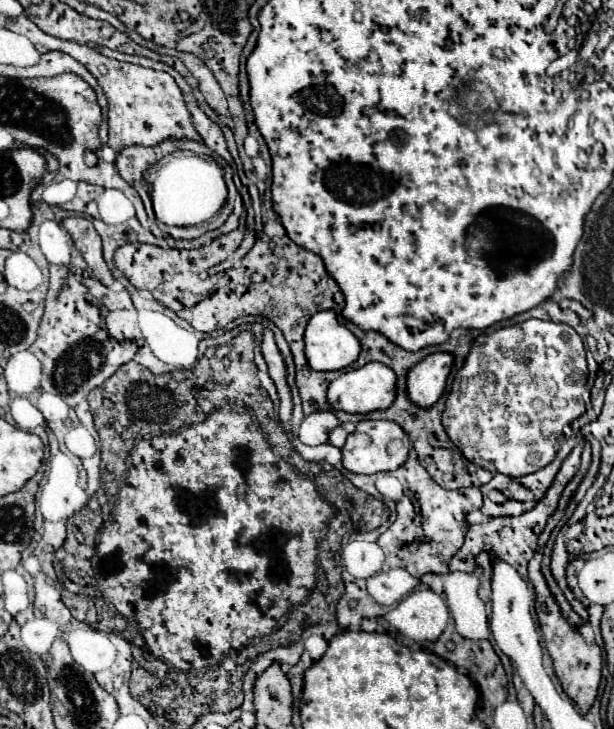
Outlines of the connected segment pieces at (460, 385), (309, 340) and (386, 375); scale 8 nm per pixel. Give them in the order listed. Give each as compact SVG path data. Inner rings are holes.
M532 318L492 334L480 334L474 340L462 368L454 376L442 412L442 426L466 460L488 472L520 478L552 462L564 426L580 418L588 407L591 407L591 393L582 338L568 324Z
M324 310L310 318L304 332L304 356L312 370L330 372L352 364L360 354L356 336L338 324L336 312Z
M368 362L366 366L344 372L340 378L336 378L328 386L326 398L334 410L342 410L348 414L368 414L374 410L386 410L394 400L394 390L396 390L396 374L392 374L392 370L380 362Z

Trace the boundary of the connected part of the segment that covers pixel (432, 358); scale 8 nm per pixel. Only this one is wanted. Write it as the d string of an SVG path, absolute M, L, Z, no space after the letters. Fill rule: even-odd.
M436 352L420 360L416 366L408 370L406 376L408 398L418 408L434 406L446 388L446 378L450 374L450 368L452 368L450 354Z

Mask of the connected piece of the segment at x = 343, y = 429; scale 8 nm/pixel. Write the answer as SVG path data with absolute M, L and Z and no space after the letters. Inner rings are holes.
M346 422L346 424L336 426L336 428L330 432L330 440L328 440L328 444L336 446L336 448L342 448L344 442L346 442L346 436L348 436L352 430L354 430L354 424L352 424L352 422Z

